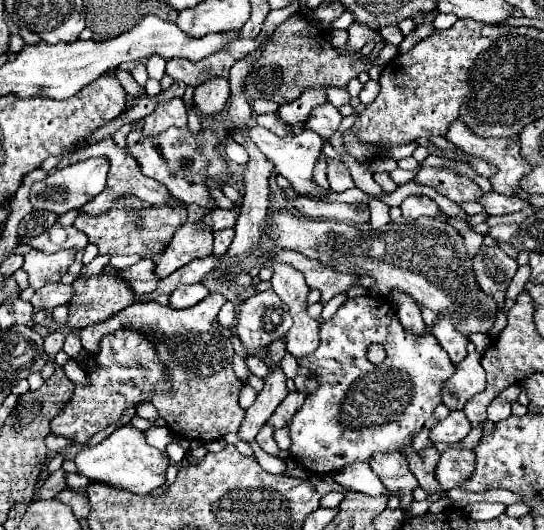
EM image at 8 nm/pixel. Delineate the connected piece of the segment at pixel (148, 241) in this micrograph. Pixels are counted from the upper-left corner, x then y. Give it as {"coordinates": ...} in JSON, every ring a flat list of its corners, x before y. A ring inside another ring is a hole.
{"coordinates":[[127,197,117,201,107,213,99,217,77,217,73,227,83,231,91,243,99,247,101,255,141,255,141,257,151,257,157,251,163,251,173,233,177,231,179,225,187,221,187,211,183,205,179,207,143,207,143,203,135,197]]}

